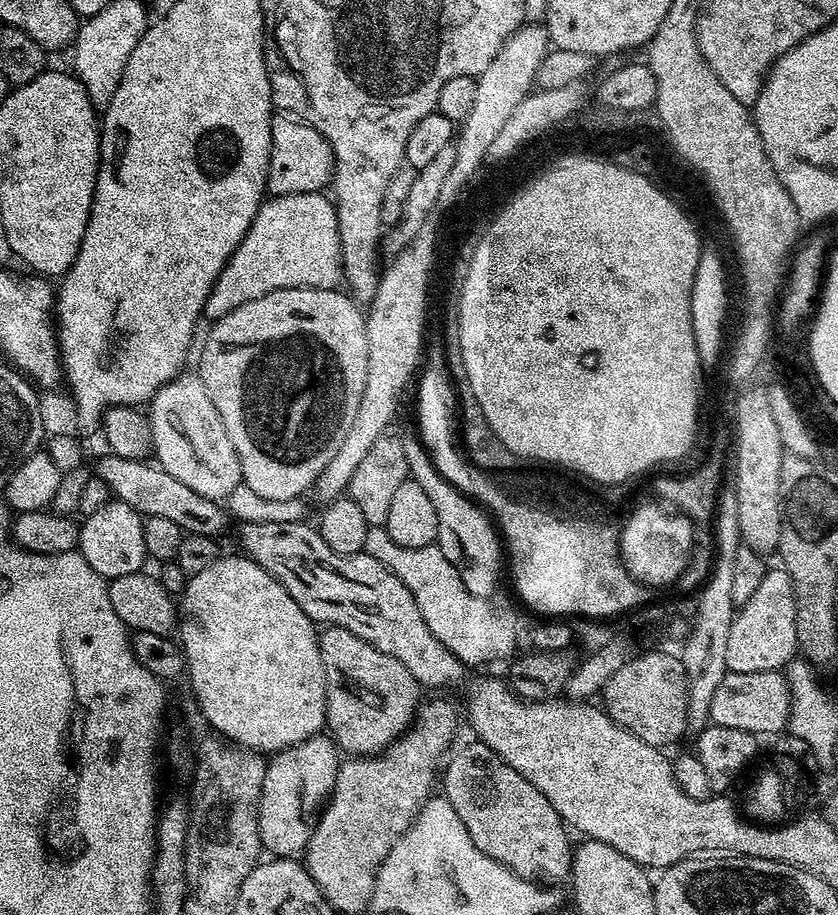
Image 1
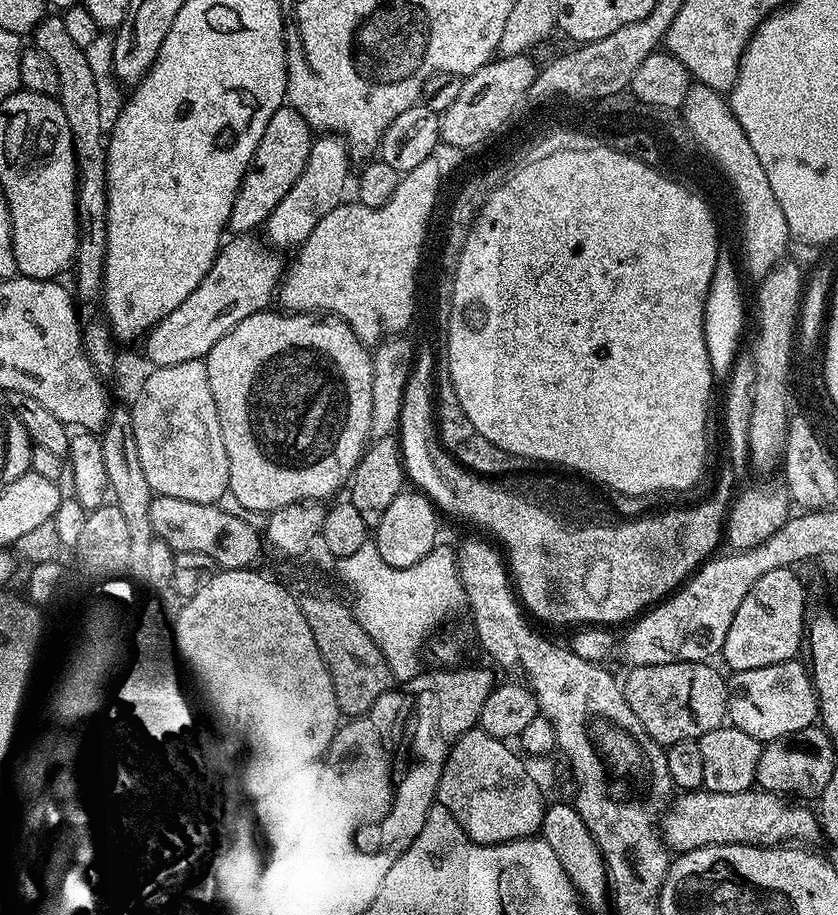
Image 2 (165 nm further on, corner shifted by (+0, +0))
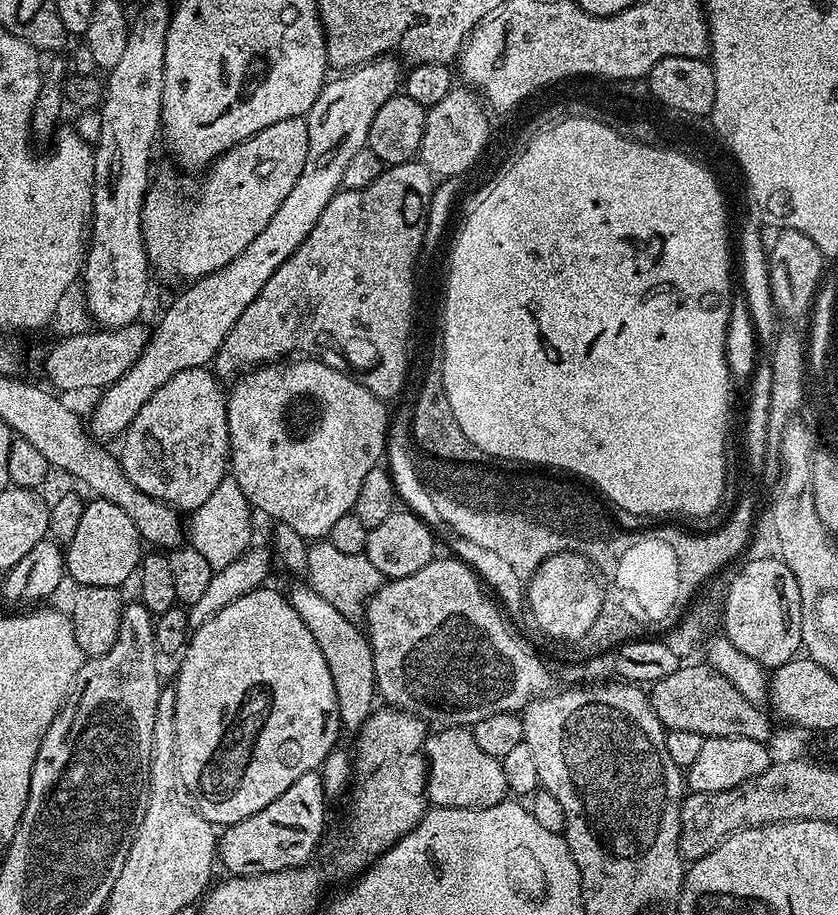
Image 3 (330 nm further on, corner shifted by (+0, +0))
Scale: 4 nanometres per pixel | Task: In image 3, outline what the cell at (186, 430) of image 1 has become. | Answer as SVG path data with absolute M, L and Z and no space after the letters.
M207 367L182 370L170 378L158 390L154 390L151 398L138 410L134 422L125 430L122 437L118 459L126 478L134 482L142 494L150 494L163 504L177 510L194 510L214 494L218 482L222 482L230 468L228 451L228 419L226 410L228 402L225 389L220 389L221 381L215 371Z

